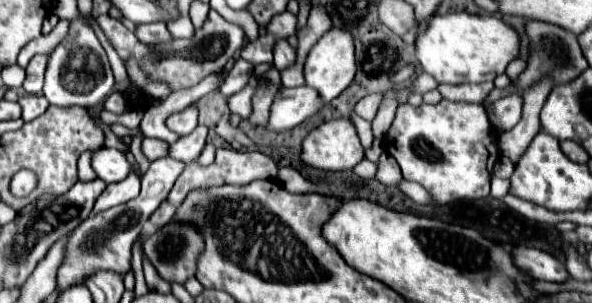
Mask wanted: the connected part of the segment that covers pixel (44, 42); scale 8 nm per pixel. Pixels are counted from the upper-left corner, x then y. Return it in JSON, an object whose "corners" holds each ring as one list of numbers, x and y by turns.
{"corners":[[59,21,57,27,55,27,49,35,41,35,41,37,29,41,29,43,21,49,17,63,19,63,21,67,27,67,27,63,29,63,31,57,35,57,35,55,49,55,49,53,55,49,55,45,65,37,67,25,69,25,69,21]]}

